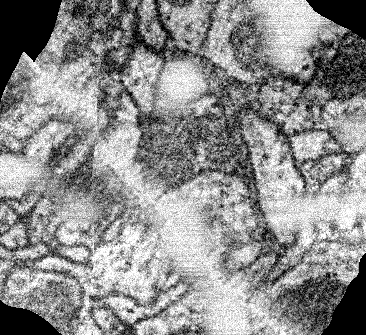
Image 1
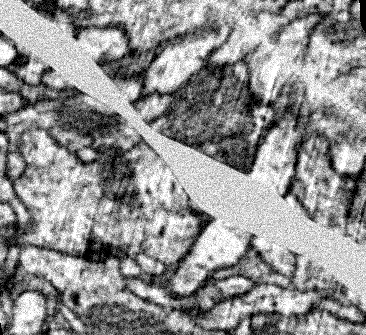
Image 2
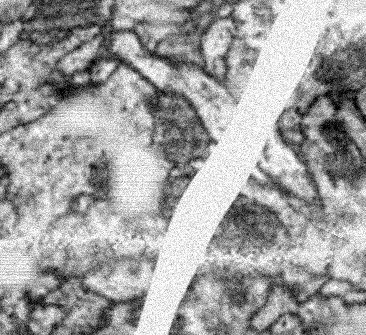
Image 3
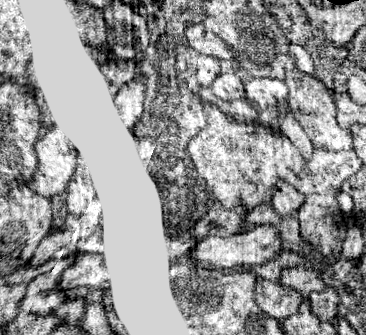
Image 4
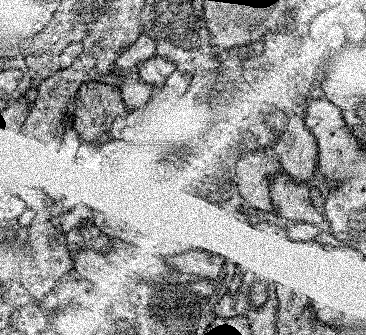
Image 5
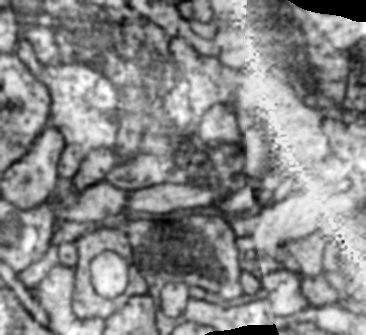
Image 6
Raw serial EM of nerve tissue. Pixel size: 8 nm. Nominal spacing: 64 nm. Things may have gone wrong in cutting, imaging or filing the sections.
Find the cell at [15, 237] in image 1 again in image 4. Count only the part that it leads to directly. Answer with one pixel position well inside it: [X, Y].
[305, 281]

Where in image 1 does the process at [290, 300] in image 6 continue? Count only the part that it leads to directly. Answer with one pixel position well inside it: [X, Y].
[38, 149]

